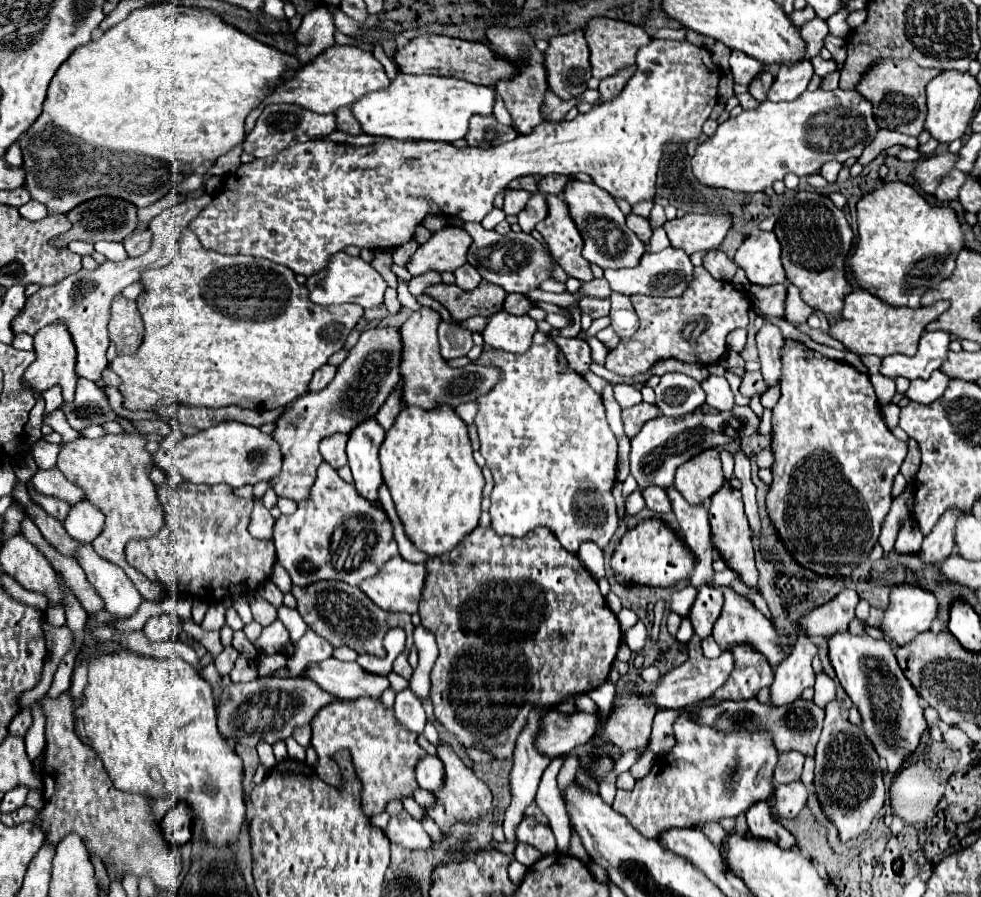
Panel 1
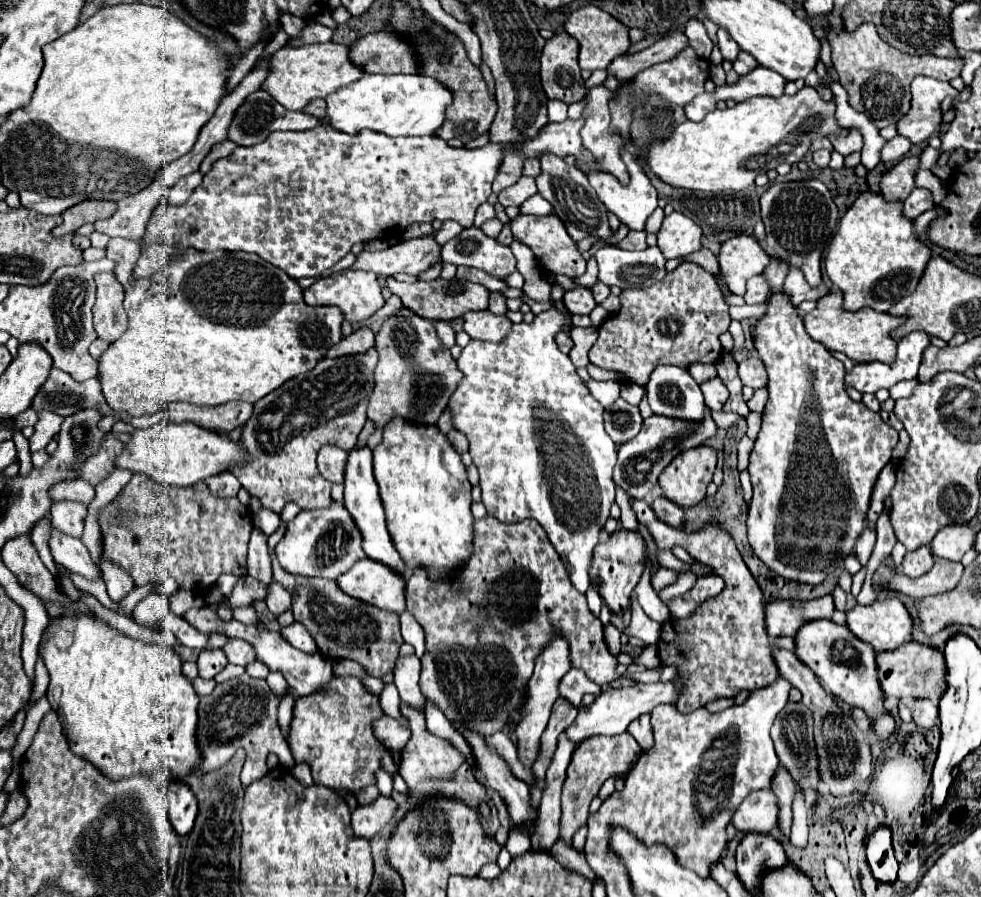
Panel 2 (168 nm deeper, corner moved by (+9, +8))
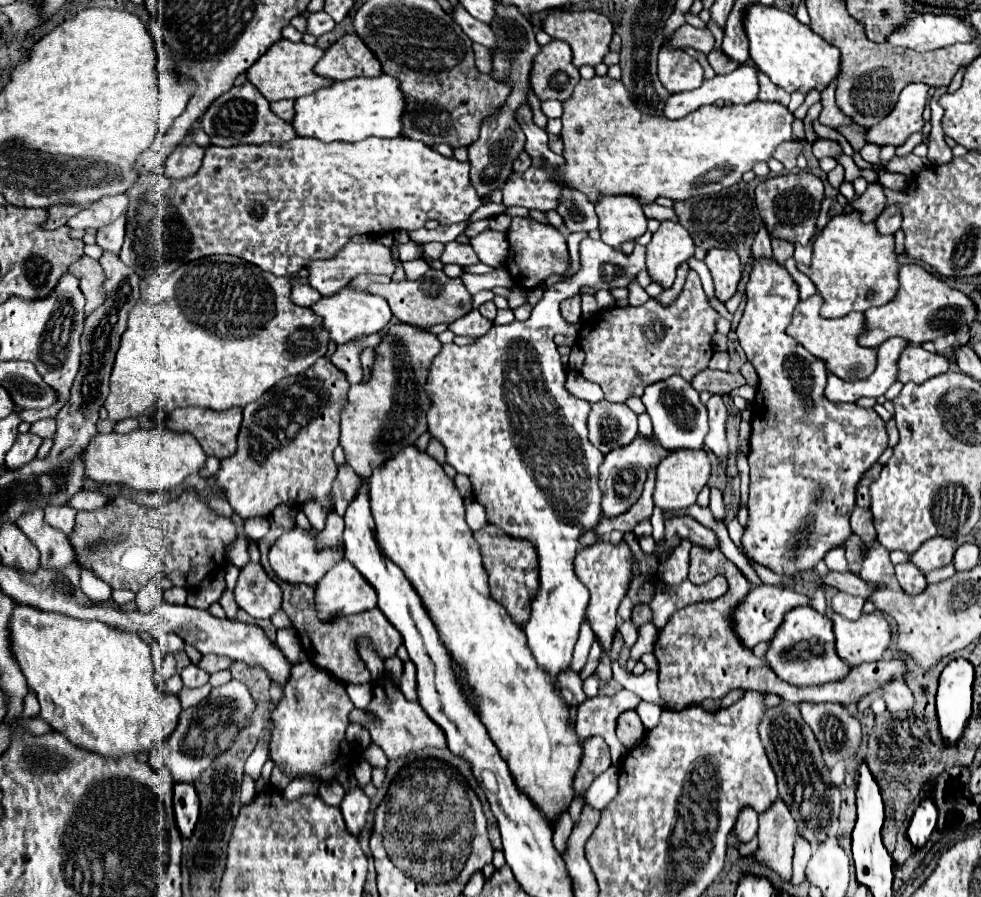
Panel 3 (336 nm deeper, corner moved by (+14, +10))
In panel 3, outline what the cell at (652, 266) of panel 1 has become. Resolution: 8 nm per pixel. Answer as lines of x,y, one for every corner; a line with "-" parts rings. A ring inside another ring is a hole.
592,238
580,242
580,264
582,268
572,278
560,280
544,292
544,298
534,306
532,316
526,322
514,320
512,324
492,326
486,336
476,338
476,342
468,346
444,344
442,352
432,362
426,384
432,398
432,408
428,410
428,432
446,446
446,462
472,480
474,498
484,506
488,522
504,528
510,536
532,540
538,550
540,592
532,602
532,616
524,626
524,632
528,648
552,682
556,682
560,672
570,666
578,630
586,616
588,588
584,588
574,572
574,558
580,548
580,536
592,530
602,518
598,468
604,462
604,454
588,440
586,420
590,414
590,402
572,396
564,388
566,368
560,362
554,336
560,333
578,336
580,325
570,324
560,317
558,306
564,298
578,294
582,286
590,286
594,290
608,290
616,286
626,288
632,280
636,280
638,272
648,270
644,246
638,244
628,256
622,250
610,248
602,240

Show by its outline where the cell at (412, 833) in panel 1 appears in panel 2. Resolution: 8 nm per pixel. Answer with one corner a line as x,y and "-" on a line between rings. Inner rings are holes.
379,796
371,804
357,806
351,812
351,828
361,838
373,838
393,818
395,810
397,804
391,798

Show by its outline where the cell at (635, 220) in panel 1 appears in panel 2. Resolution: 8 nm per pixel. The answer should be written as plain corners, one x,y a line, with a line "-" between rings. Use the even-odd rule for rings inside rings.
629,232
621,242
619,246
623,250
643,250
647,248
647,242
645,242
645,232

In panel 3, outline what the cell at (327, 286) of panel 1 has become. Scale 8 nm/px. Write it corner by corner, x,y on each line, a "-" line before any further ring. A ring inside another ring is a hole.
350,284
342,290
338,290
334,296
322,296
316,304
310,306
314,310
314,314
322,316
324,320
324,328
330,332
330,338
336,344
344,344
352,338
358,338
362,334
372,334
372,332
380,332
386,328
388,320
392,318
392,312
388,308
388,302
380,296
372,296
366,290
356,290

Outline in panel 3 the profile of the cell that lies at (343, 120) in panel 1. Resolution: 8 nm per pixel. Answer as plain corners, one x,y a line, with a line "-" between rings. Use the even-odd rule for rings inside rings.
280,100
272,104
272,110
282,118
282,120
294,120
296,110
294,110
294,100

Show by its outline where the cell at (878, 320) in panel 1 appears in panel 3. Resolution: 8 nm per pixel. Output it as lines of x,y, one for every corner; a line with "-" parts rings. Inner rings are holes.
820,294
810,296
804,302
798,302
794,310
794,320
788,326
788,334
792,334
804,348
810,348
810,352
818,358
822,358
828,364
828,370
844,380
860,380
866,378
878,364
876,348
864,348
858,344
858,338
864,330
868,330
868,324
864,320
864,314
850,312
842,318
822,318
820,308
824,300

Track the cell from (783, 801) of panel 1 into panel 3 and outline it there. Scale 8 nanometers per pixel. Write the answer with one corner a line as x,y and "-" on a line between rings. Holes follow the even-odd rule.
750,806
740,808
740,814
738,814
734,830
736,830
736,834
738,834
738,838
742,842
750,842
758,832
758,814

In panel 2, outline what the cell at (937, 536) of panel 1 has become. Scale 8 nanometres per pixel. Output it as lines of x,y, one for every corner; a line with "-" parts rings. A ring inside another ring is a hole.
921,546
915,552
907,552
905,560
901,564
901,572
905,572
905,576
909,578
919,578
921,574
927,574
933,566
933,554
929,546

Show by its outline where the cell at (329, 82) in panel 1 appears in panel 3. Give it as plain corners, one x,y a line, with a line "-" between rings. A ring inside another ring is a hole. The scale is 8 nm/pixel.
282,38
276,44
272,44
266,50
266,54
262,54
246,74
248,74
248,80
266,96
266,100
270,100
270,102
288,100
288,98
296,100
300,96
312,94
320,88
328,88
336,82
332,78
324,78
324,76
314,72
314,66
318,64
318,60
322,56
324,56
324,50
318,48
318,46
310,46
310,44
304,44
304,42
294,44
286,38

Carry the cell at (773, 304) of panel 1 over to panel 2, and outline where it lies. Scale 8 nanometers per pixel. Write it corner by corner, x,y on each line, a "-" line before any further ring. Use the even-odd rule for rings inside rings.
771,260
771,264
763,270
763,276
767,278
769,286
771,286
771,294
779,292
783,288
783,280
789,272
789,266
785,266
785,262
777,262
777,260

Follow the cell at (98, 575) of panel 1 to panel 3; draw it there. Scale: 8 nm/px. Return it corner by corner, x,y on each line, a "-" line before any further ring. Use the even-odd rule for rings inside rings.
32,510
16,522
16,526
28,536
28,540
40,550
40,566
50,568
50,570
60,570
68,564
74,564
74,550
72,544
68,542
68,536
60,530
52,530
44,522
44,512
42,510

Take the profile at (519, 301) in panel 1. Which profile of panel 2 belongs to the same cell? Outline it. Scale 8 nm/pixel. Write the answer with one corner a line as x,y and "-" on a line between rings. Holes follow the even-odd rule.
493,292
489,298
489,310
493,314
505,314
507,306
505,306
505,296
501,292

